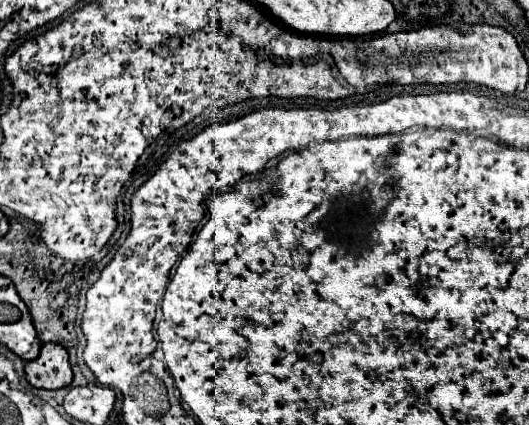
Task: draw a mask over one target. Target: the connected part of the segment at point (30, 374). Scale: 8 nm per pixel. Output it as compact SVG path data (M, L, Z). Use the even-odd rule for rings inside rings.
M42 343L40 355L24 365L26 381L36 389L60 389L72 383L68 353L58 343Z

